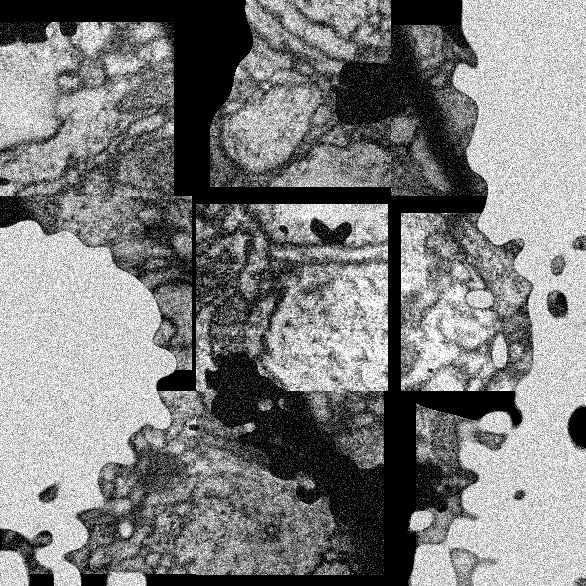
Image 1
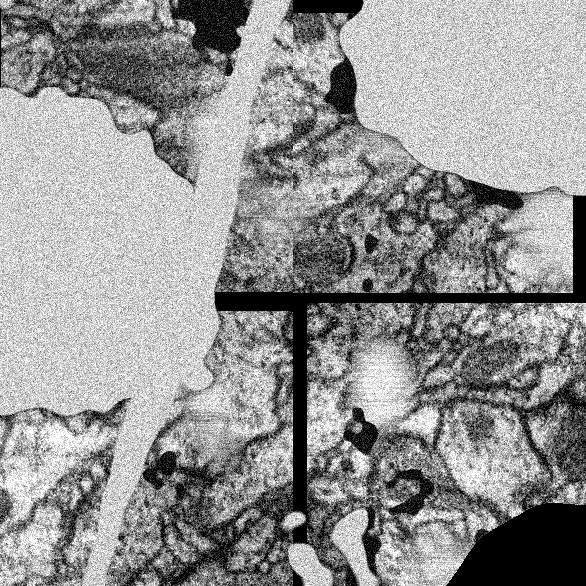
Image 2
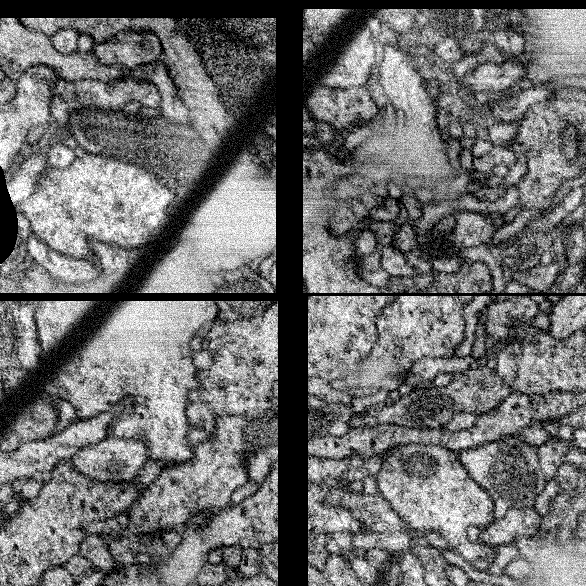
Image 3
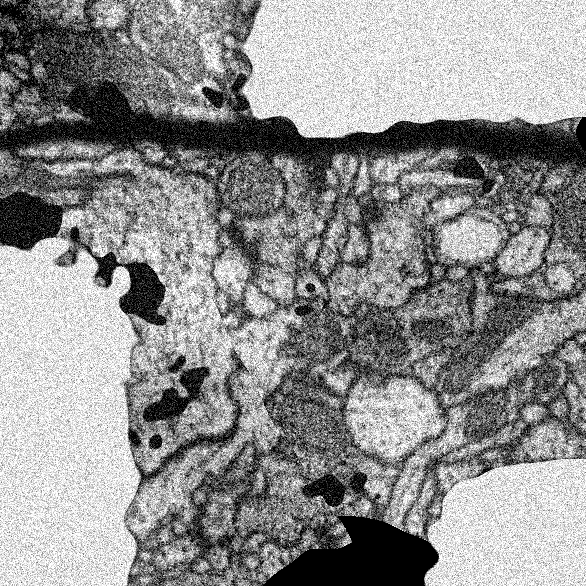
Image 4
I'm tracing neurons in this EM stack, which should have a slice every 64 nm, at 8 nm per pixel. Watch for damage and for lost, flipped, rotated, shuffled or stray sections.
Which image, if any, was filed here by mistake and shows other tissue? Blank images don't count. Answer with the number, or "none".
none

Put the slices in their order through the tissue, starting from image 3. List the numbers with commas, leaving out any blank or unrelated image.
3, 2, 1, 4

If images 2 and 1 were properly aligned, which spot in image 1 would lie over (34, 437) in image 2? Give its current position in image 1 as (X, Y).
(455, 308)

